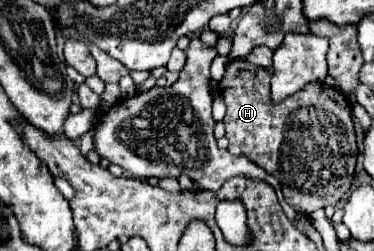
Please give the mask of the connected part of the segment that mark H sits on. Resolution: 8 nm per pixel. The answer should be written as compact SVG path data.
M232 60L220 82L226 102L228 150L246 156L250 162L280 180L284 200L302 214L336 206L350 190L356 168L356 134L348 98L336 88L310 84L302 92L286 98L278 108L270 104L270 74L248 60Z

